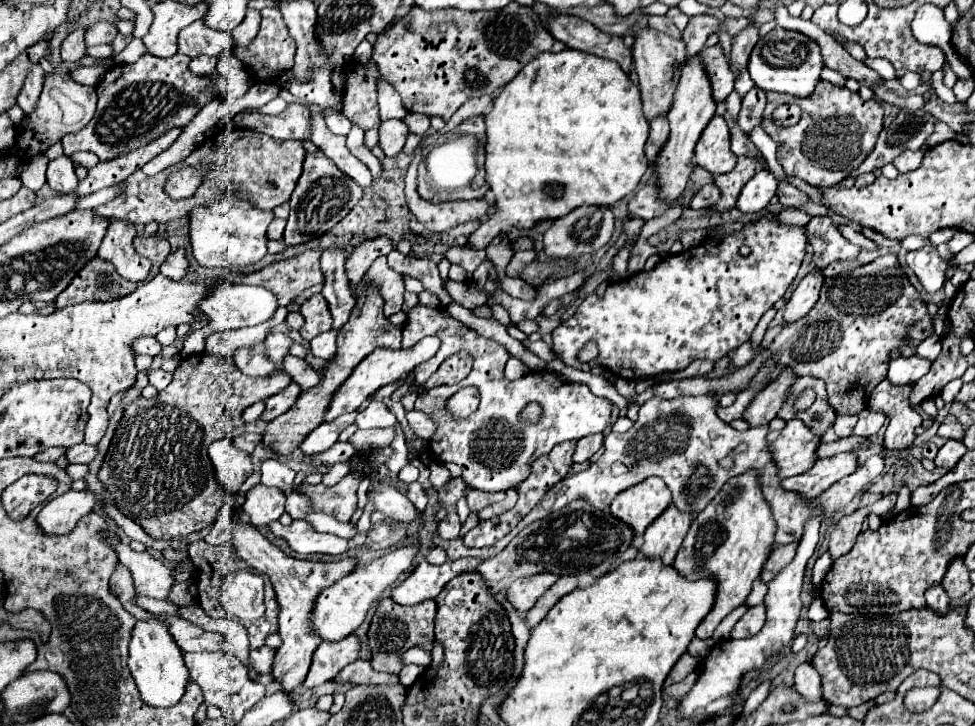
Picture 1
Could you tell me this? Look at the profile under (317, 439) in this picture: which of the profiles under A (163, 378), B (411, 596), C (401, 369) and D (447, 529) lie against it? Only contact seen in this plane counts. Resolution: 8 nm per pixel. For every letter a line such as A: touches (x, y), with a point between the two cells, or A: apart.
A: apart
B: apart
C: touches (340, 415)
D: apart

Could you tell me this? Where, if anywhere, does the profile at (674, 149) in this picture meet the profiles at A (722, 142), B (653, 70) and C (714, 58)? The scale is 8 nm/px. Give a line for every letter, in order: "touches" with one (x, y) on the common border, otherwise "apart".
A: touches (699, 138)
B: touches (676, 87)
C: touches (708, 77)

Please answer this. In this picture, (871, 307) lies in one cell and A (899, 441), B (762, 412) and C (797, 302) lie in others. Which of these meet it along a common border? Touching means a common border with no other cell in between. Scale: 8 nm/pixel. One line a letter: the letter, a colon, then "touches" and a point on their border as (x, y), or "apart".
A: touches (872, 389)
B: touches (791, 369)
C: touches (813, 306)

